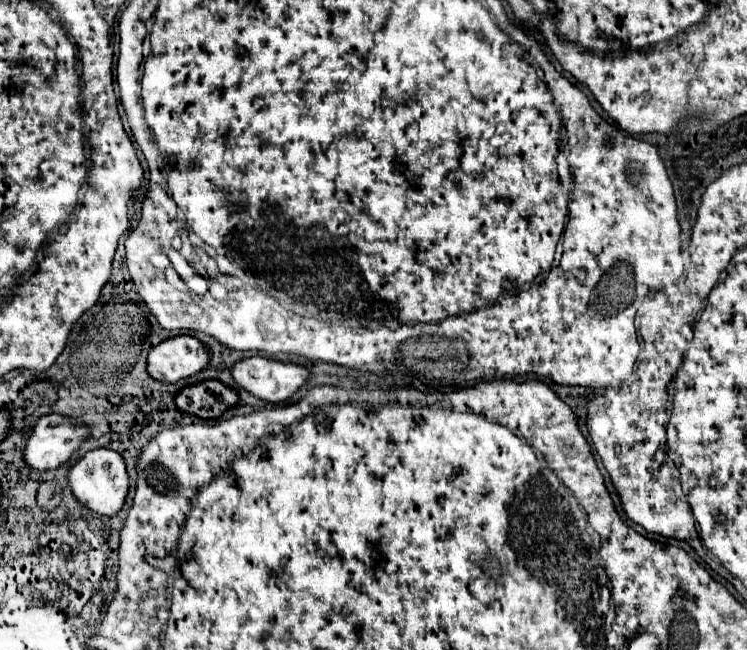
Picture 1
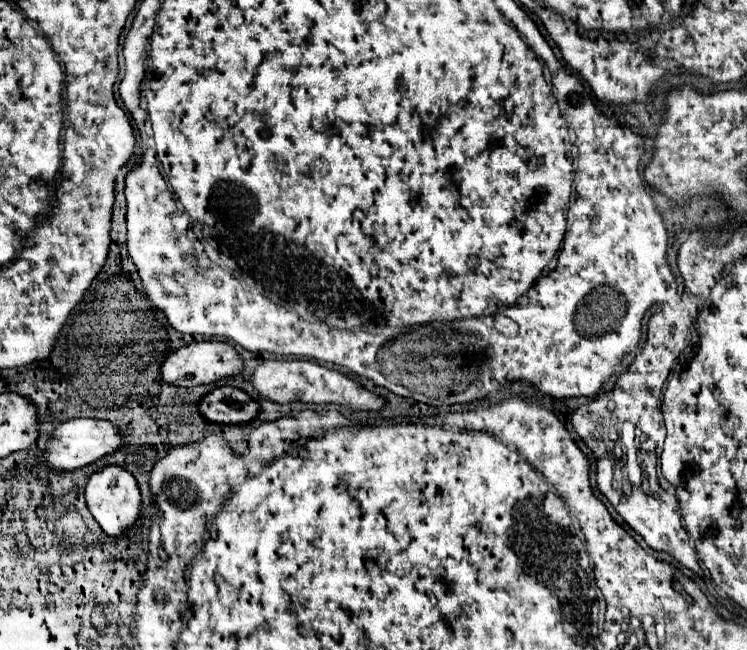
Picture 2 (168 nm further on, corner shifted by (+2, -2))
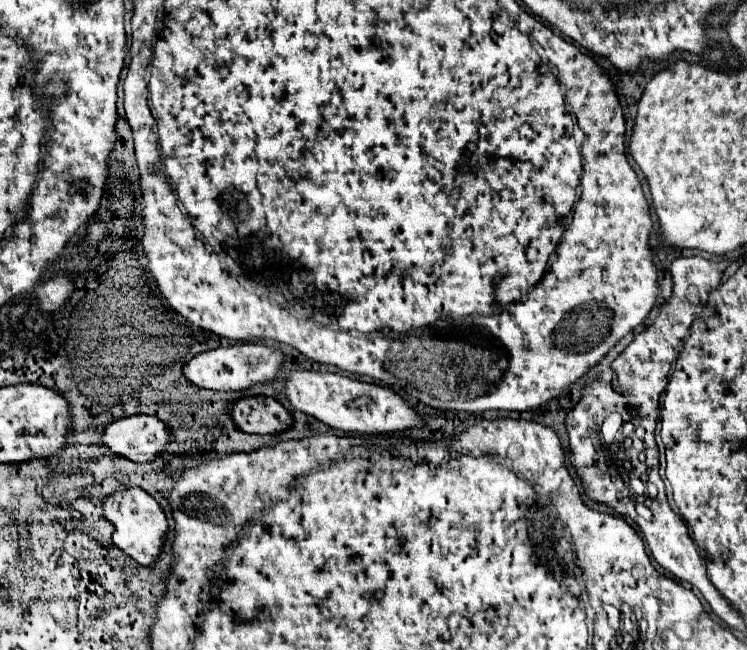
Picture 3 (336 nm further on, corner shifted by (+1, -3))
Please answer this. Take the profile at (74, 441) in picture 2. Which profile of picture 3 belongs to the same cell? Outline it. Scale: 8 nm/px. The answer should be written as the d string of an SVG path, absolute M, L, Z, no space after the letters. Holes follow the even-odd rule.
M134 415L110 423L100 439L102 447L108 447L114 455L126 457L134 463L148 463L166 451L170 433L160 419Z

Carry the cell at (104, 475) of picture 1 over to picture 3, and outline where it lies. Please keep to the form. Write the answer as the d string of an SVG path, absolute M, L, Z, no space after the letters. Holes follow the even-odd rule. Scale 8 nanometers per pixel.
M122 487L110 493L108 497L104 497L102 509L104 509L104 517L114 525L114 533L112 533L114 545L122 549L126 555L130 555L134 561L138 561L140 565L152 565L164 545L164 537L168 529L166 515L162 507L156 503L156 499L140 487Z

